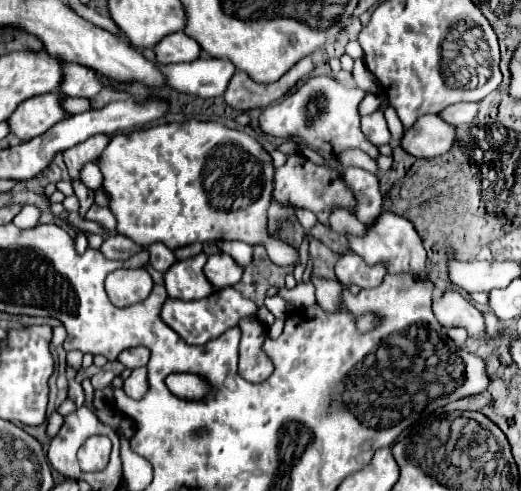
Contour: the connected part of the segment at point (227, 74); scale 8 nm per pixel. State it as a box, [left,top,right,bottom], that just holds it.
[138,47,236,99]

